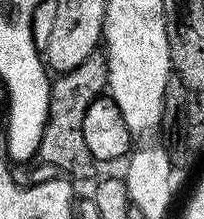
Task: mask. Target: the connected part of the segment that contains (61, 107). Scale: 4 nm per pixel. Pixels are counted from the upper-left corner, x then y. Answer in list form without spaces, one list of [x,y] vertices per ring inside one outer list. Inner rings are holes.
[[[95,50],[83,64],[75,69],[62,72],[49,89],[46,111],[48,121],[45,123],[44,135],[40,141],[38,156],[47,164],[61,170],[72,182],[94,180],[99,170],[95,159],[90,156],[87,143],[82,135],[83,117],[91,101],[100,98],[108,88],[108,63],[102,50]],[[97,173],[97,174],[96,174]]]

